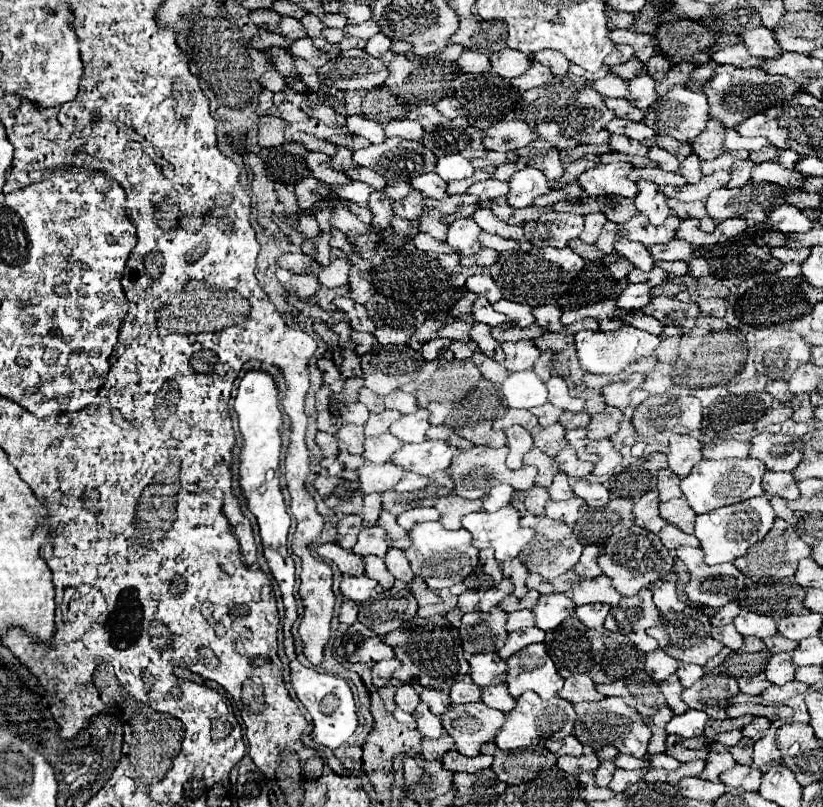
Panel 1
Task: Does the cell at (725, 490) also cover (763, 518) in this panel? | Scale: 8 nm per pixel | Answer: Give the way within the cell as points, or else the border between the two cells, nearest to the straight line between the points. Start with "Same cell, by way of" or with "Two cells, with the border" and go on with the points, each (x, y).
Two cells, with the border (698, 515), (736, 504), (747, 498), (764, 495)

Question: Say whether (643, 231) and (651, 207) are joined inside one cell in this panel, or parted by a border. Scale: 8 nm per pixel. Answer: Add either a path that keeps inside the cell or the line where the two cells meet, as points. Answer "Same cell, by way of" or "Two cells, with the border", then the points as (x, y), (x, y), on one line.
Two cells, with the border (640, 213), (647, 217), (649, 224), (660, 226), (671, 212)

